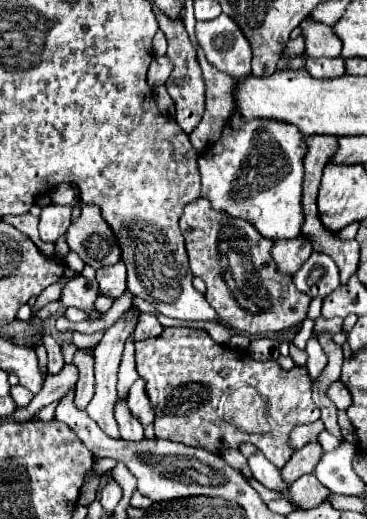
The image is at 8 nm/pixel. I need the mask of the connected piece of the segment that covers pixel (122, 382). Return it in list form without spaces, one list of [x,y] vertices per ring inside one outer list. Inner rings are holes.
[[[132,332],[125,342],[120,372],[118,372],[118,402],[124,400],[130,386],[138,380],[138,372],[136,372],[135,368],[135,342]]]

